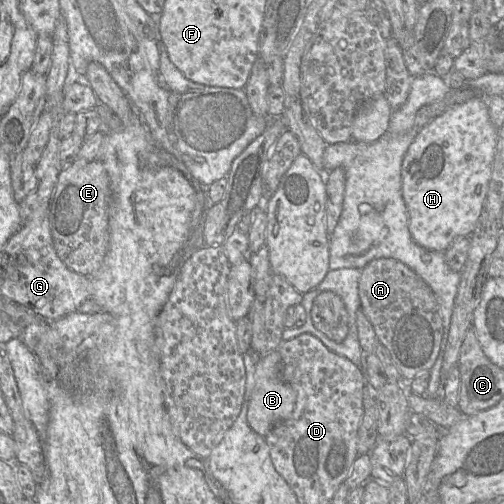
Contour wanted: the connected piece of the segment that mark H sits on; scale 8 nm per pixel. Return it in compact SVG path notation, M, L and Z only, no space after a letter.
M476 95L452 106L423 126L401 165L402 196L412 239L429 251L445 251L460 237L470 237L484 209L497 143L485 97Z

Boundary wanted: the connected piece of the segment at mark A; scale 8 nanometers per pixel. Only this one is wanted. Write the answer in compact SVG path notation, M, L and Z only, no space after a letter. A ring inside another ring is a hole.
M378 258L362 270L358 283L361 309L373 325L378 342L389 351L402 381L430 371L440 353L443 320L430 286L412 269L393 258Z

